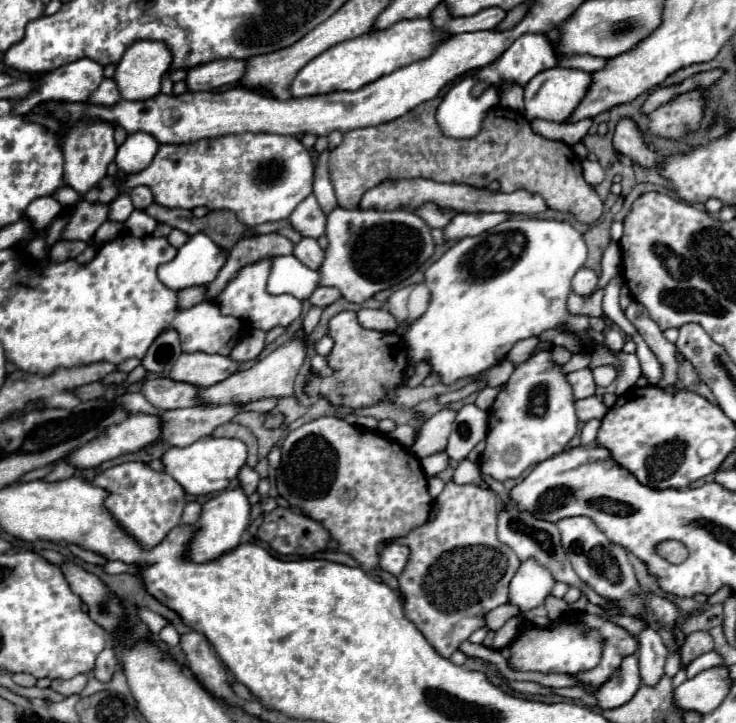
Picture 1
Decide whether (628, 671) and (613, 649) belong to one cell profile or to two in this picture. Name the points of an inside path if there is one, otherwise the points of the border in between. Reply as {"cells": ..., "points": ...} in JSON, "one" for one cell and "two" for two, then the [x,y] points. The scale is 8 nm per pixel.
{"cells":"two","points":[[591,693],[612,676],[612,673],[620,667],[624,657],[637,654]]}

